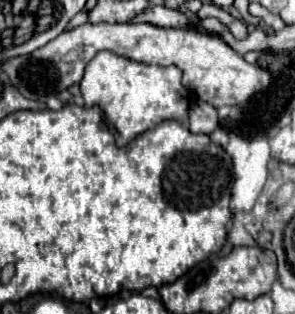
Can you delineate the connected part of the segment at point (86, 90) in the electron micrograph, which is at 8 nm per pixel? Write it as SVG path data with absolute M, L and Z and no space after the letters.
M100 51L84 71L80 81L80 91L86 107L98 105L106 119L116 127L116 143L120 147L128 145L134 137L158 125L164 119L188 119L188 91L180 83L182 71L178 67L160 67L132 61L128 57L116 55L112 51Z

